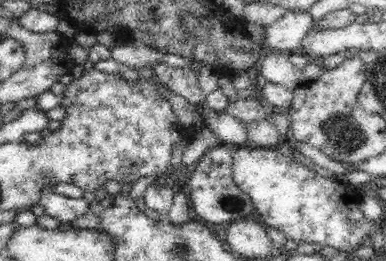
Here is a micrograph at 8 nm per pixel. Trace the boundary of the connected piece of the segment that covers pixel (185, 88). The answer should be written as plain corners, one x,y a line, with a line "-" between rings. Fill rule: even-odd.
164,62
155,63
153,68
160,83
168,86
170,91
182,95
190,103
206,102
206,94
199,86
195,71
172,67

